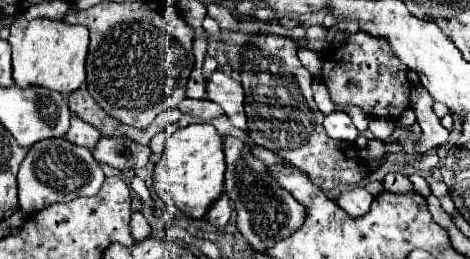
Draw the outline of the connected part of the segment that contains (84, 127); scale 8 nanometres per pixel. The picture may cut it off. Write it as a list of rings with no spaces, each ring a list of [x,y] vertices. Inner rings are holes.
[[[71,117],[71,127],[67,131],[67,137],[73,145],[81,145],[87,149],[95,149],[97,141],[101,139],[101,133],[97,133],[97,129],[93,129],[93,125],[81,121],[79,117]]]

